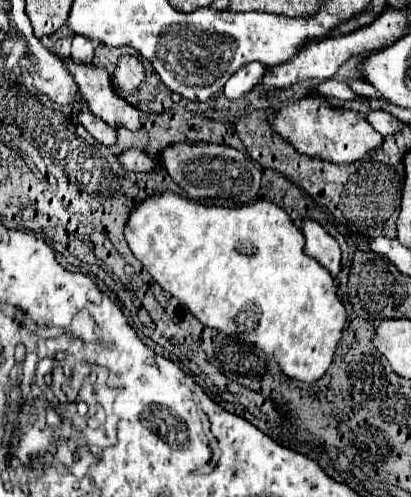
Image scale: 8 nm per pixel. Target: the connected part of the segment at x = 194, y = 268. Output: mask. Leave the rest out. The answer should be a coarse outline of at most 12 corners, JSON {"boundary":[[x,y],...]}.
{"boundary":[[162,192],[126,242],[204,324],[294,380],[348,326],[274,202]]}

